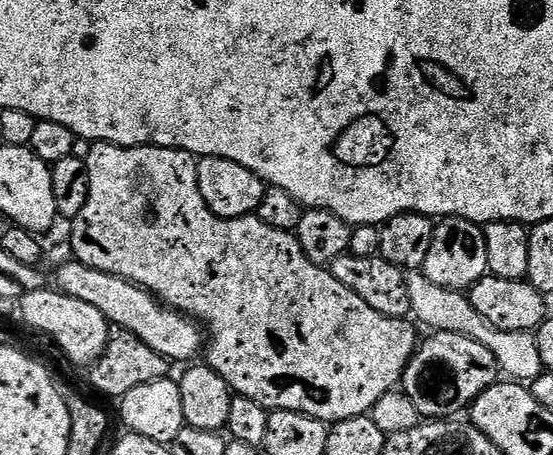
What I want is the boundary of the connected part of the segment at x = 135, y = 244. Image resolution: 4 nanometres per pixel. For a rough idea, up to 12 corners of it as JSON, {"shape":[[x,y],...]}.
{"shape":[[92,142],[71,251],[205,328],[235,395],[334,425],[417,346],[199,159]]}

